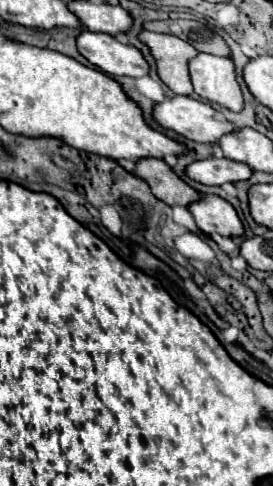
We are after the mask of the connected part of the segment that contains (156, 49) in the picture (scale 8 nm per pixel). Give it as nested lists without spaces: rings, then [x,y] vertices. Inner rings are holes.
[[[140,31],[138,39],[150,49],[160,81],[176,95],[192,95],[188,61],[196,57],[198,51],[174,35]]]

